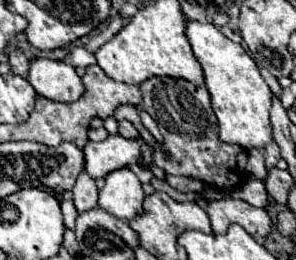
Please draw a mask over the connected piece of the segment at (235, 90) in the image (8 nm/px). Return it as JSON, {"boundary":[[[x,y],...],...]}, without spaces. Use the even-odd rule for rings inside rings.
{"boundary":[[[187,21],[185,35],[191,43],[195,59],[201,63],[205,83],[211,95],[211,107],[219,119],[219,137],[227,143],[237,143],[243,149],[263,149],[271,141],[271,89],[263,81],[257,65],[239,43],[229,41],[213,23]]]}

